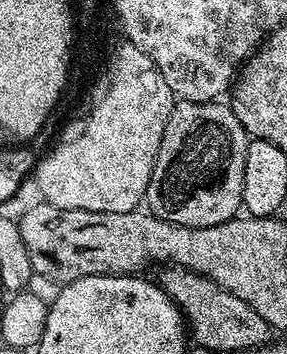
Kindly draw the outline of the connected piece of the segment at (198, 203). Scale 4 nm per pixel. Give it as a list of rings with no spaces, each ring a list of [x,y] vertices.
[[[179,99],[168,118],[145,203],[154,215],[180,226],[203,228],[228,222],[243,207],[248,133],[226,102]]]

